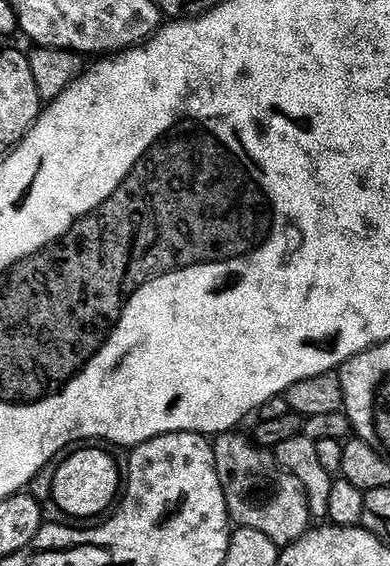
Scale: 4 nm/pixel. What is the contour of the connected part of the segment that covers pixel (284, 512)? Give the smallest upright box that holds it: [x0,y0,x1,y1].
[219,460,311,546]

